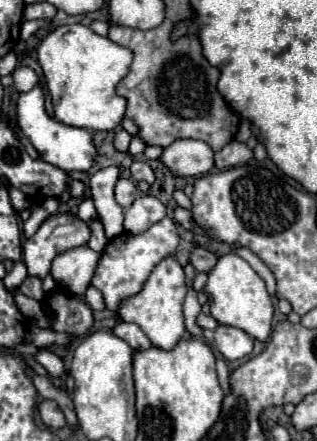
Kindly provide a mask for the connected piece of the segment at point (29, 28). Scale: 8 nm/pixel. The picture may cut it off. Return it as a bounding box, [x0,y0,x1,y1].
[21,19,49,41]

